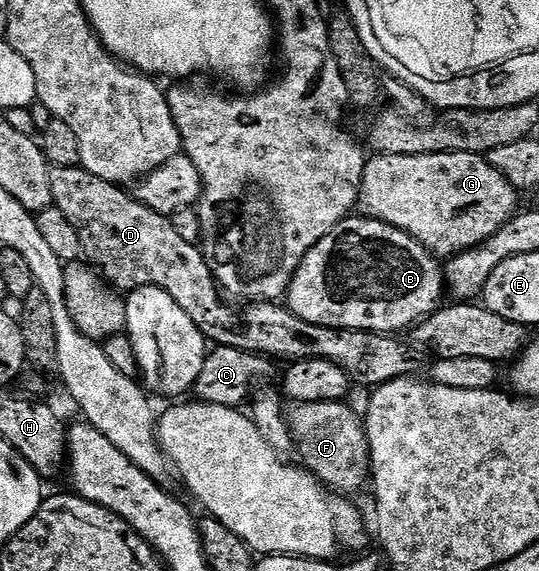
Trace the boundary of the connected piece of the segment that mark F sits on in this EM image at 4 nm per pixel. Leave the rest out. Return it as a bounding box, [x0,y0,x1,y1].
[288,401,371,496]

